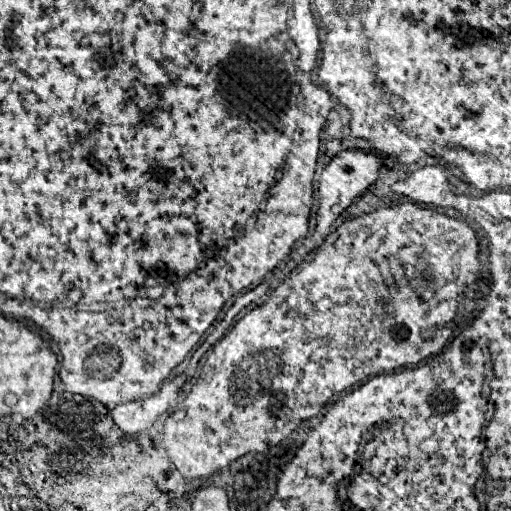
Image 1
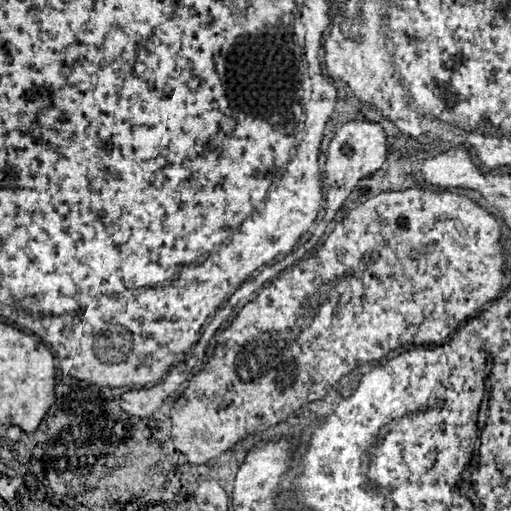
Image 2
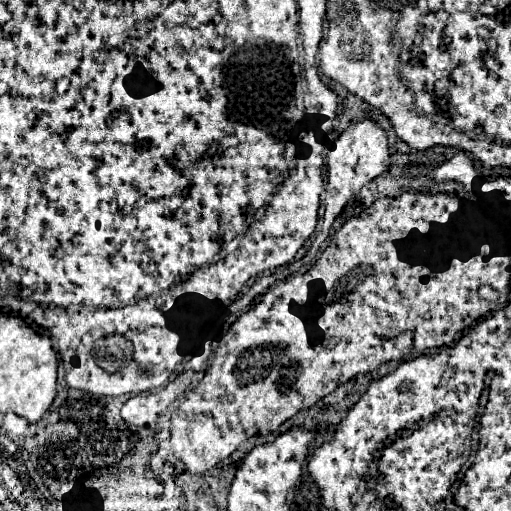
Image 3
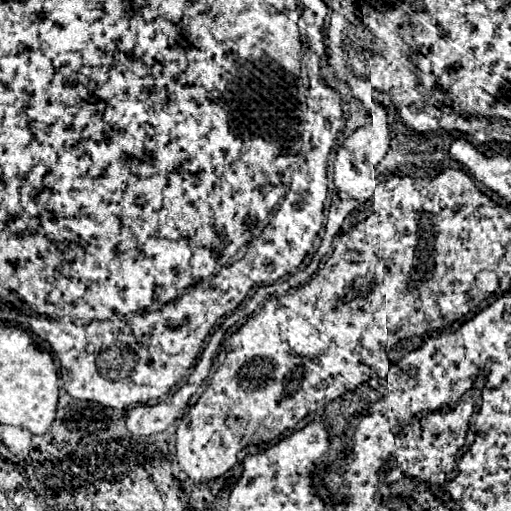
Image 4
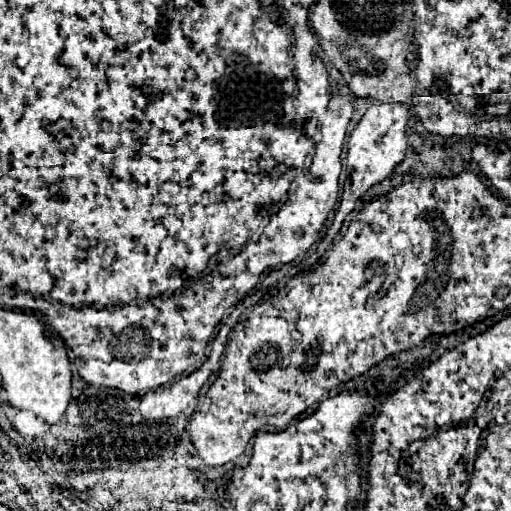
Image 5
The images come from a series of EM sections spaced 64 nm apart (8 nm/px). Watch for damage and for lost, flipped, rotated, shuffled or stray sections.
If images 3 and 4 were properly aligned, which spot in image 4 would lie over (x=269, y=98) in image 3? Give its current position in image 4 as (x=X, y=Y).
(x=271, y=110)

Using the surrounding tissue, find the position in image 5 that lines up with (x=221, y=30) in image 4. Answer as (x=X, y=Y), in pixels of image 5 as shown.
(x=206, y=20)

